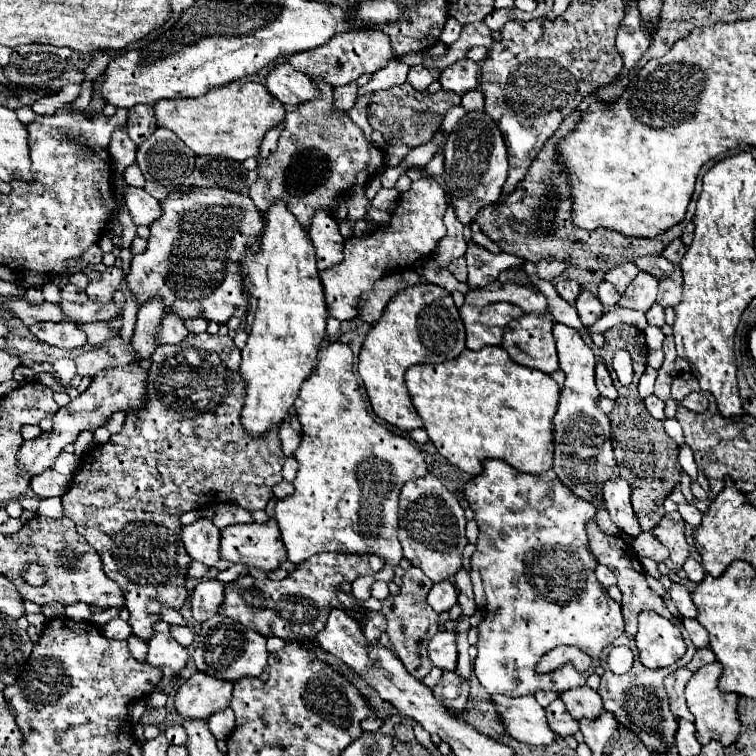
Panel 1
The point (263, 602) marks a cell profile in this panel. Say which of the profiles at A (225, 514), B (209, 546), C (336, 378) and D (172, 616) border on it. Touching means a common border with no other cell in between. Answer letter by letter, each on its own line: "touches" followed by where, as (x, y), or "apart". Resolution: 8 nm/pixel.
A: apart
B: apart
C: touches (350, 553)
D: apart

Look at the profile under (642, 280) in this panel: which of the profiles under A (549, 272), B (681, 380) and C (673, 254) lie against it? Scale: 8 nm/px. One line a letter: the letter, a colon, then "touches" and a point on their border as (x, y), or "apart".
A: apart
B: apart
C: apart

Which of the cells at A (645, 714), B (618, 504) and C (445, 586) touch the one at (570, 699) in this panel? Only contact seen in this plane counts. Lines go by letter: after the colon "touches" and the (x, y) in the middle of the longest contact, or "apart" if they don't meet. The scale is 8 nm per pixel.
A: touches (601, 699)
B: apart
C: apart

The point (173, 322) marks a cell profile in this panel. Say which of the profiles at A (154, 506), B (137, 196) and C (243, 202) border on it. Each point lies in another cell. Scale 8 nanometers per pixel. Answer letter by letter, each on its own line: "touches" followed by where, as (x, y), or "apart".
A: touches (174, 343)
B: apart
C: touches (177, 315)

